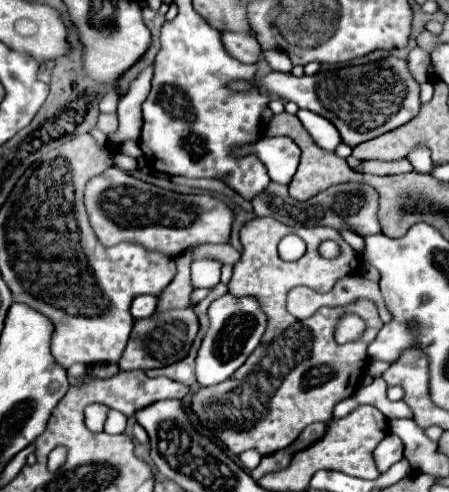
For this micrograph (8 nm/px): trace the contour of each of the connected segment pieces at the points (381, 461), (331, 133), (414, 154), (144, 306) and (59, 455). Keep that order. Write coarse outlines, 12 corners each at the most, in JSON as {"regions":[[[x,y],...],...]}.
{"regions":[[[388,433],[374,450],[380,472],[403,458],[403,443]],[[300,110],[302,126],[328,152],[338,148],[340,134],[320,114]],[[416,144],[406,158],[416,172],[432,170],[428,148]],[[138,296],[132,302],[134,320],[152,316],[156,296]],[[54,448],[48,458],[48,470],[58,470],[66,460],[66,448]]]}

